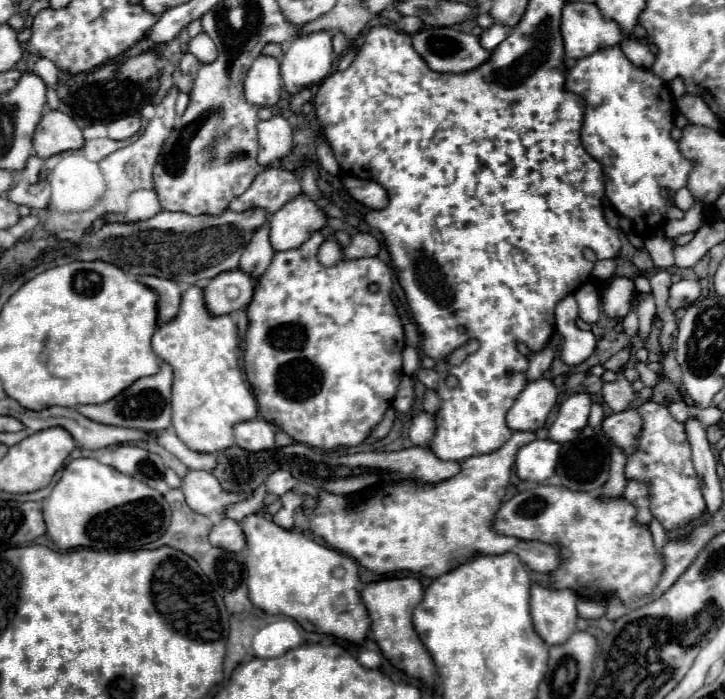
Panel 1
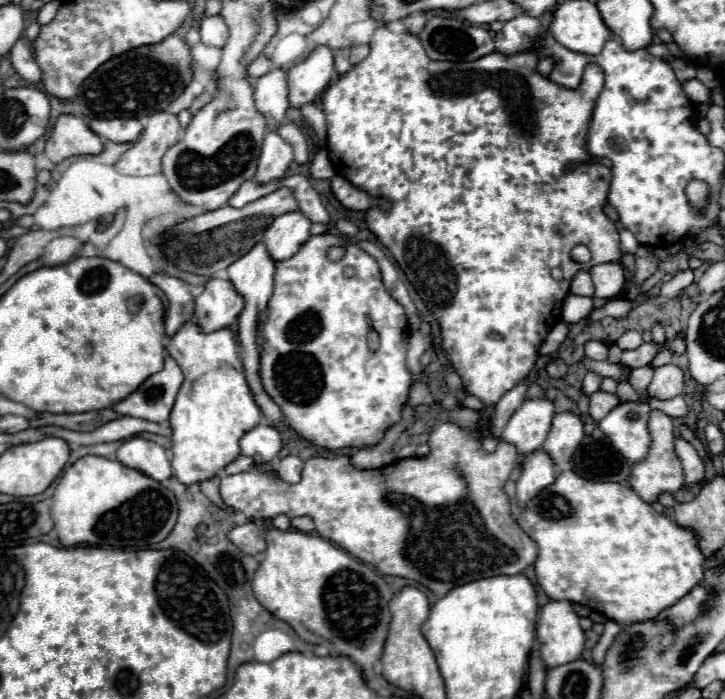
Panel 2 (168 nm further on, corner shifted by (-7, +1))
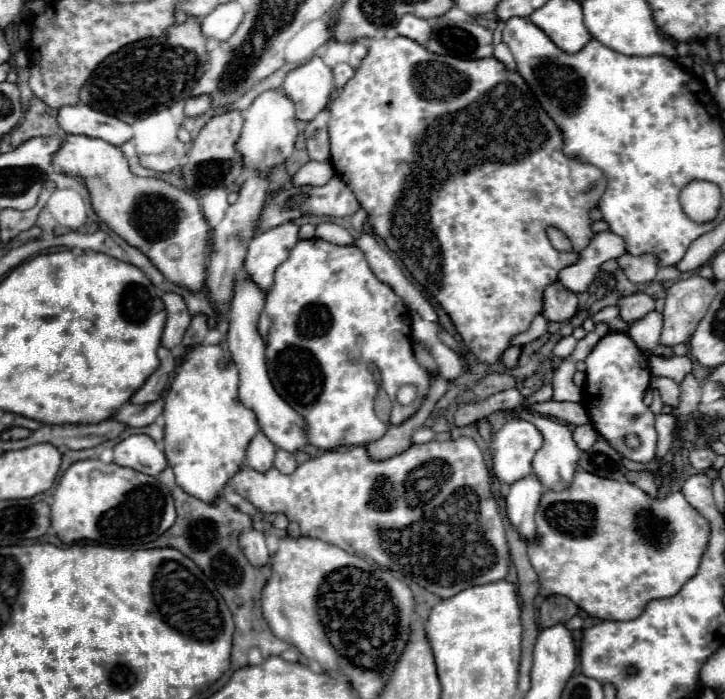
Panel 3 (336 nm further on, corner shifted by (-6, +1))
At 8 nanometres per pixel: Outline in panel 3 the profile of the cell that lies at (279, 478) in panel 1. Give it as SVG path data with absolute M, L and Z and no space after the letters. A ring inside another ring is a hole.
M277 449L275 453L275 463L273 467L281 473L293 473L297 469L297 461L295 461L295 455L289 453L289 451L283 451L283 449Z

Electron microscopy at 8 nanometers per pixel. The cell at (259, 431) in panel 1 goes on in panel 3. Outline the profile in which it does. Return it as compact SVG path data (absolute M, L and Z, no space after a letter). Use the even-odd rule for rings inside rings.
M257 433L249 447L247 447L247 467L259 471L259 473L265 473L273 467L273 459L275 459L275 445L263 435L263 433Z

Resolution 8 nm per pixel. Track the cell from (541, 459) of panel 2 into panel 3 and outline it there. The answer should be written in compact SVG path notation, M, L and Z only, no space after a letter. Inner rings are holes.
M531 475L513 483L509 495L505 497L507 517L523 541L535 541L533 515L539 507L541 495L543 495L543 487L541 483L537 483L537 477Z

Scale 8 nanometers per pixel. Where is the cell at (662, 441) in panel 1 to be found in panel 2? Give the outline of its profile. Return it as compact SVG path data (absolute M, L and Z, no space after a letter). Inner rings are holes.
M676 437L674 439L674 451L682 463L682 469L684 469L684 485L690 487L690 485L704 483L704 463L698 457L696 449L688 441Z

